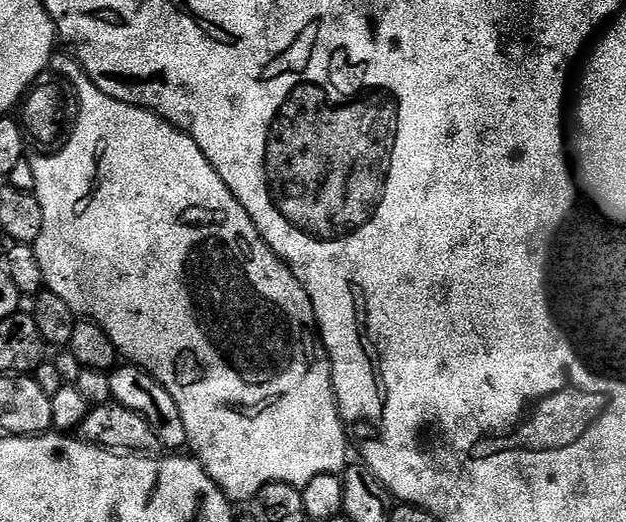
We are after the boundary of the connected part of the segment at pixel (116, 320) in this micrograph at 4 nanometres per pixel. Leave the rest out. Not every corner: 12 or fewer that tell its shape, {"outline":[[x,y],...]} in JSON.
{"outline":[[77,59],[45,286],[230,503],[347,466],[303,284]]}

